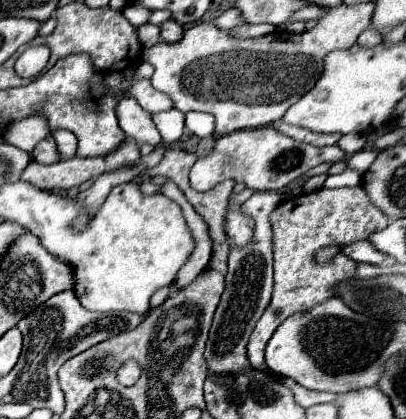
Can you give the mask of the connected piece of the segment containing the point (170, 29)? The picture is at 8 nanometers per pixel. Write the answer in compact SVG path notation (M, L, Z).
M173 19L163 21L159 27L161 27L161 33L165 33L165 35L161 35L161 41L165 41L165 43L175 43L183 35L183 27L177 25Z

